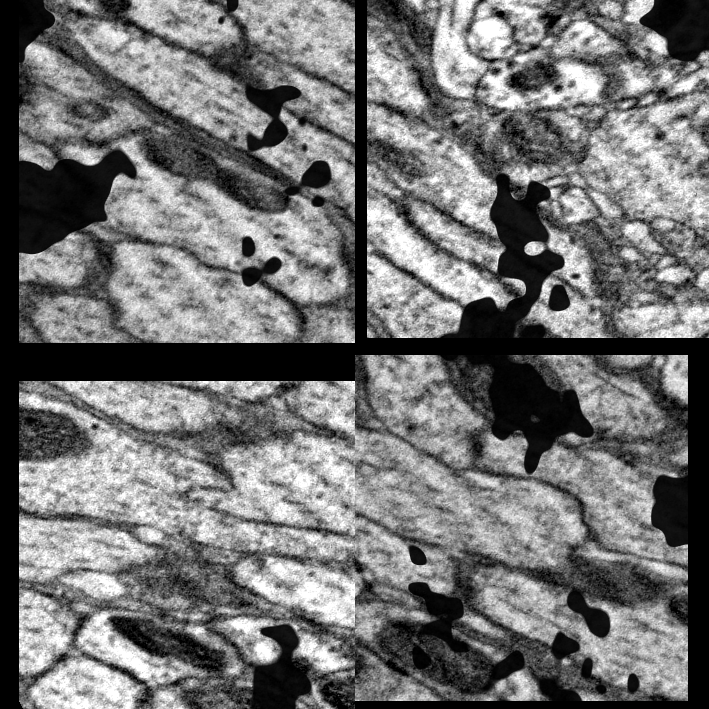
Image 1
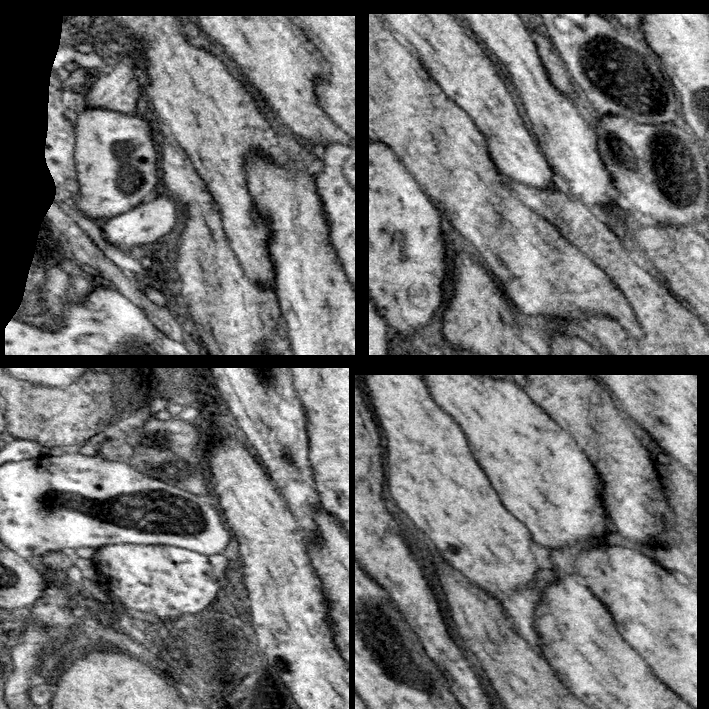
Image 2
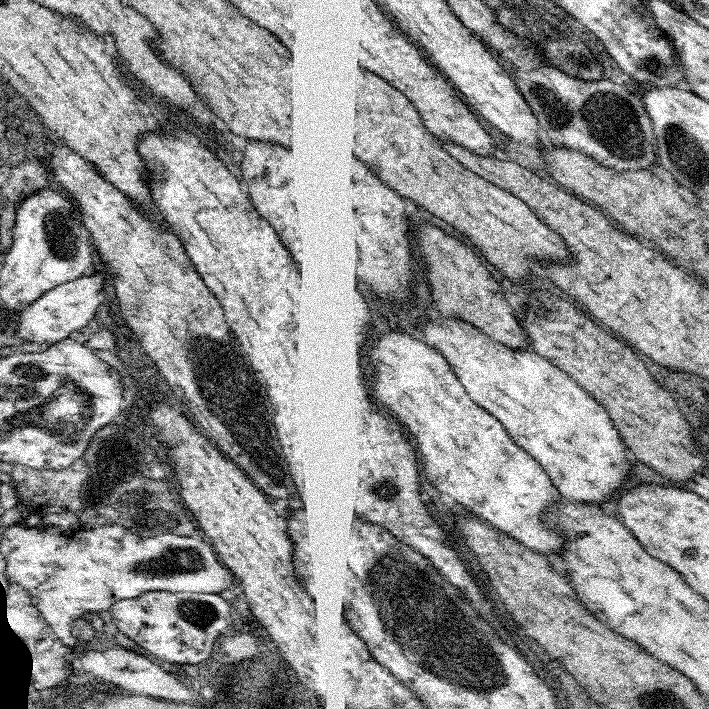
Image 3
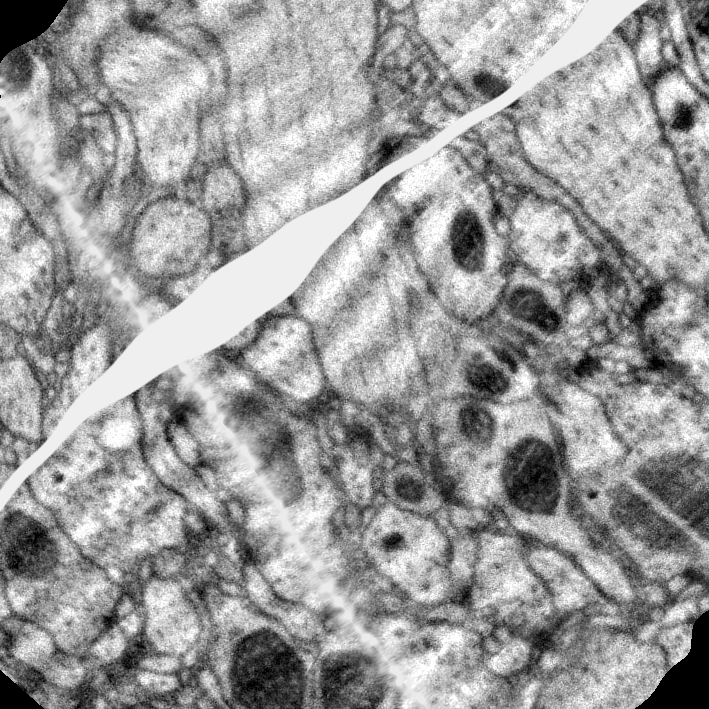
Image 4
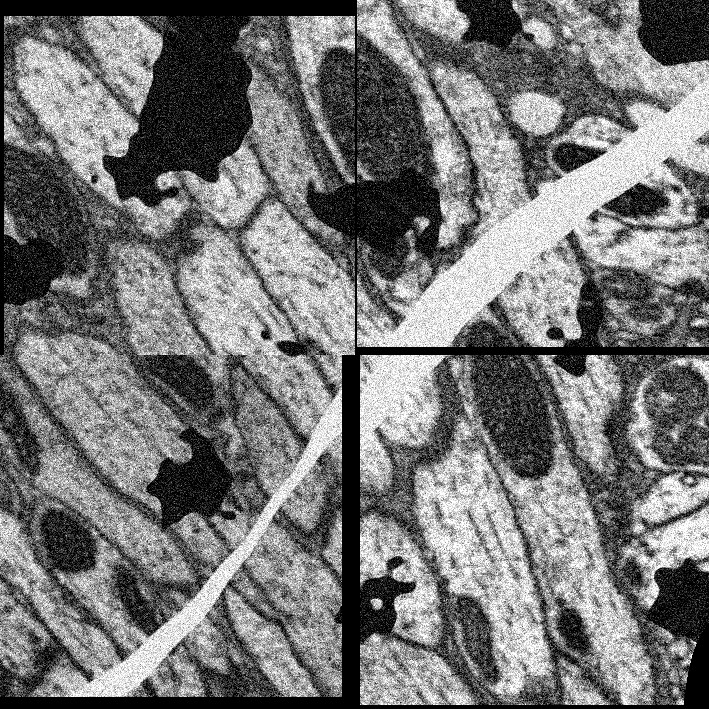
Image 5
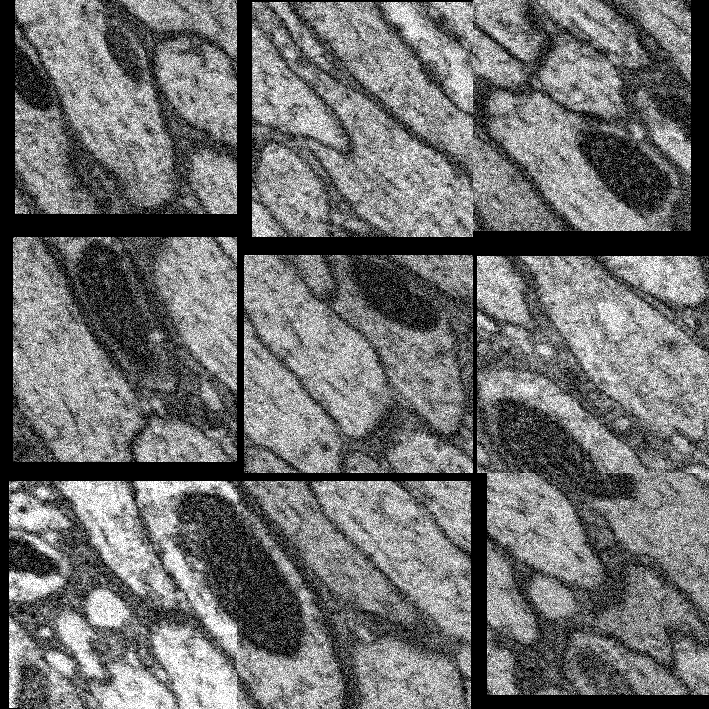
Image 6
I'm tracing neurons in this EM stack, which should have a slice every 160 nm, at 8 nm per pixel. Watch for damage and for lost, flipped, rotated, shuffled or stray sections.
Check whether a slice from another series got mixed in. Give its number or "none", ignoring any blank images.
4

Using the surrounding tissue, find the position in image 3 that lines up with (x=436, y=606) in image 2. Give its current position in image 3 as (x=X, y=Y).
(x=500, y=596)

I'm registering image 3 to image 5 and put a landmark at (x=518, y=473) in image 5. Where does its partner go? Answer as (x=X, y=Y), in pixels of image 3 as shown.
(x=196, y=316)

